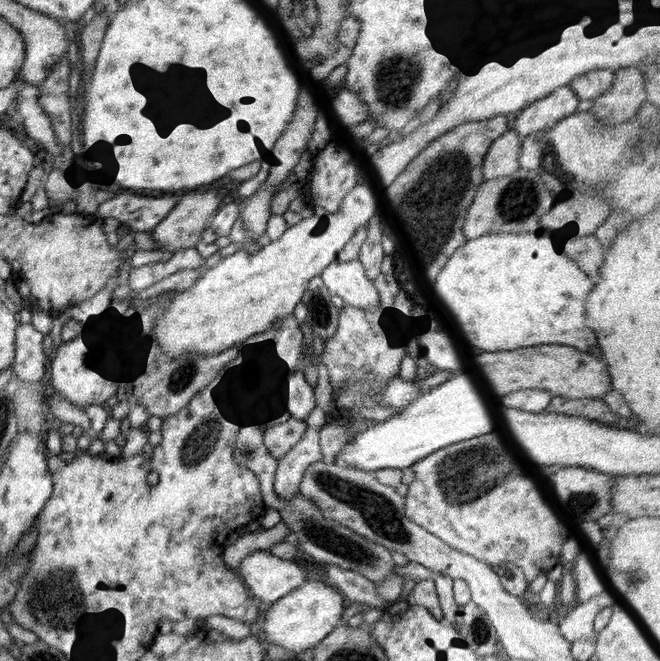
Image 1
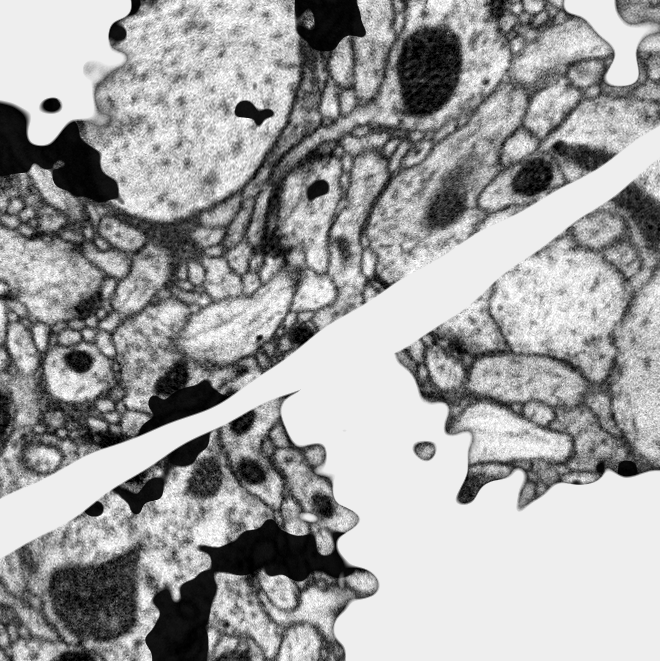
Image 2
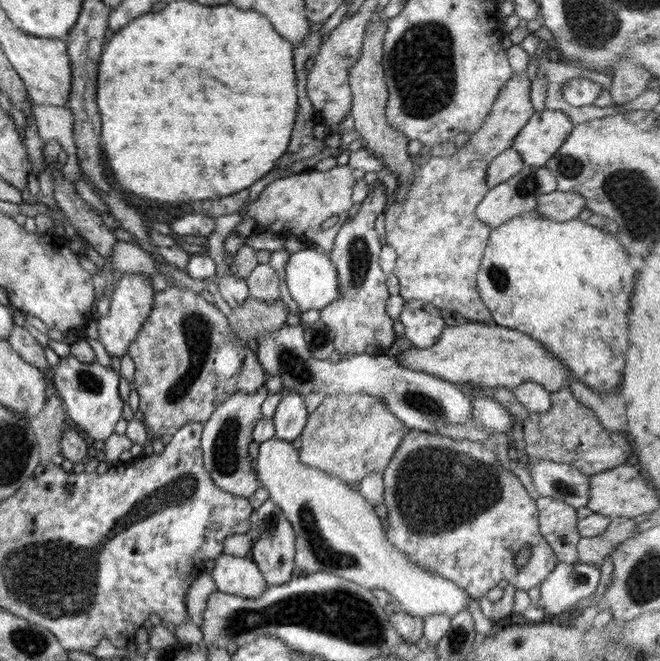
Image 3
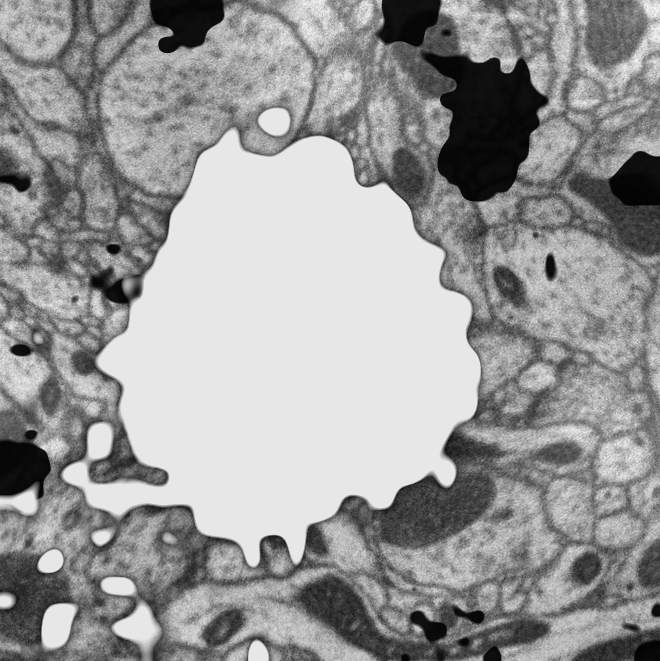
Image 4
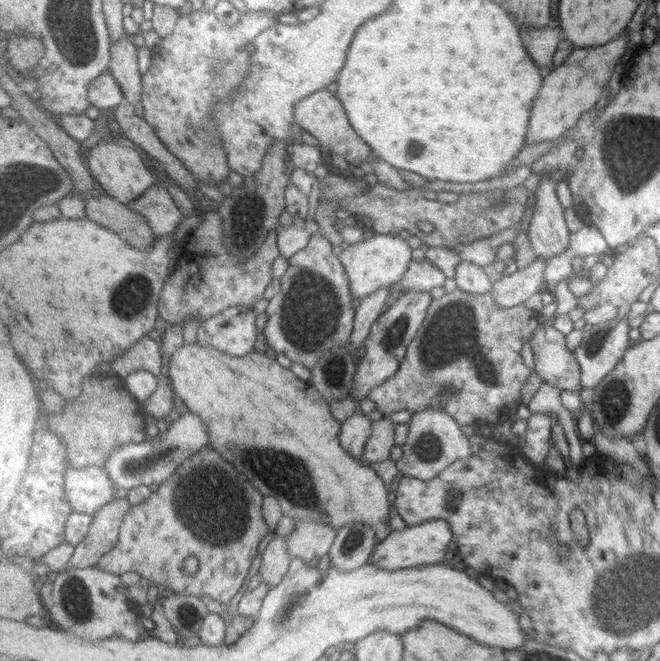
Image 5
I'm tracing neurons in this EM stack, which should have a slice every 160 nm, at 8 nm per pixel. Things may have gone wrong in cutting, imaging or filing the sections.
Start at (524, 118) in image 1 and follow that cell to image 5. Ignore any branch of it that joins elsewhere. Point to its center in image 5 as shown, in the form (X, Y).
(120, 170)

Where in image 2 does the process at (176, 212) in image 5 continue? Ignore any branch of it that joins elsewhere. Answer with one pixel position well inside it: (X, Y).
(529, 182)

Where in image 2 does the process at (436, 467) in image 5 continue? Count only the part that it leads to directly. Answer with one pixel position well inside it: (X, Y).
(241, 429)

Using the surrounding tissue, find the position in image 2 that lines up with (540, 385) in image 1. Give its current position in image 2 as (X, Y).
(555, 395)

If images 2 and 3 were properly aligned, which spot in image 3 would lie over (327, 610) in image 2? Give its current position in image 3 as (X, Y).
(309, 609)

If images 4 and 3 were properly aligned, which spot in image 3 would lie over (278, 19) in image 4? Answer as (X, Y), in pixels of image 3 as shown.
(265, 27)

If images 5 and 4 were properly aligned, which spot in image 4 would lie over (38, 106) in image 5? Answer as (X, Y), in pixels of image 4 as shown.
(639, 115)

